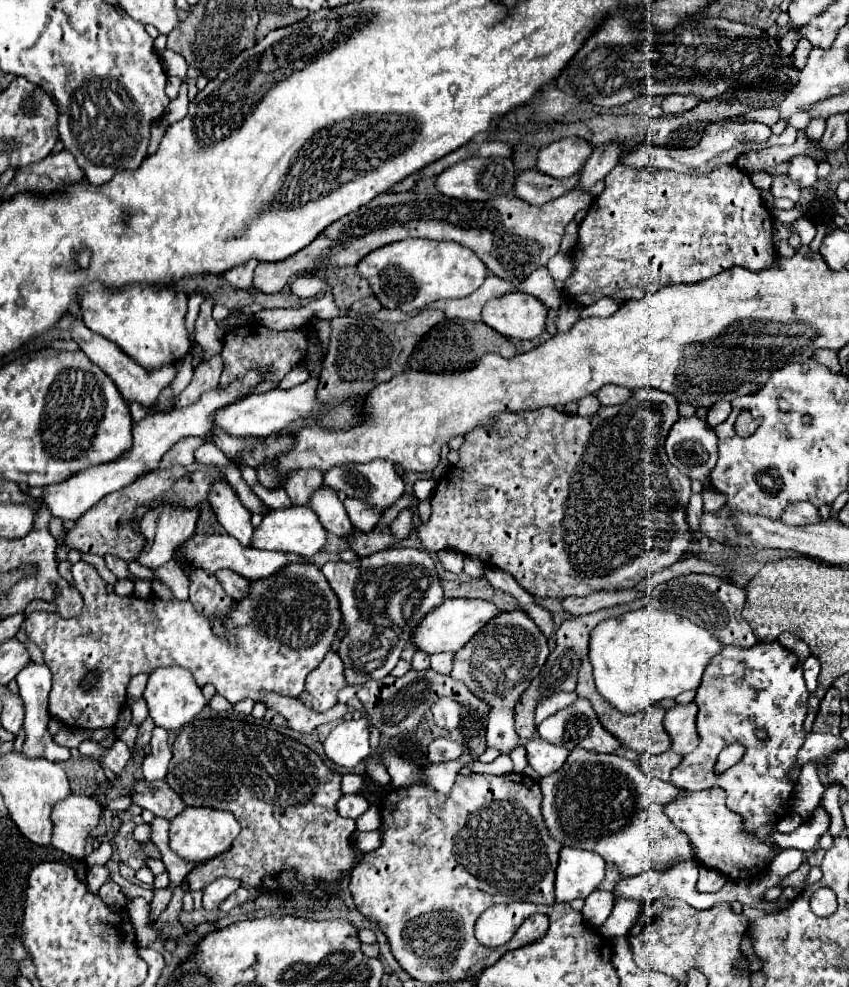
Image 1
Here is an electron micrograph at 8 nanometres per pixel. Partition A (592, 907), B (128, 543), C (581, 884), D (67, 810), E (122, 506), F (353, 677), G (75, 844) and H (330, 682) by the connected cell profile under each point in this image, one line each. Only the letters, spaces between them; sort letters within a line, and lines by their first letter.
A
B E
C
D G
F
H

